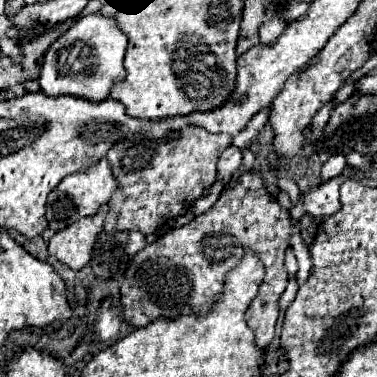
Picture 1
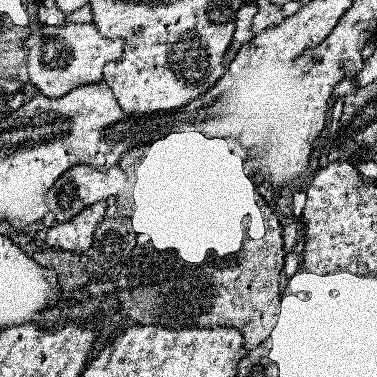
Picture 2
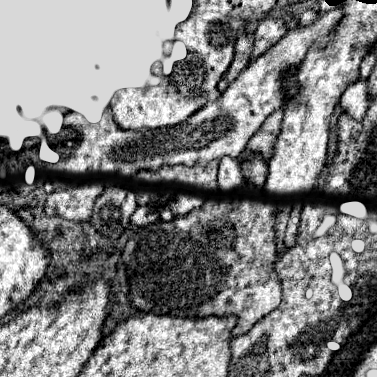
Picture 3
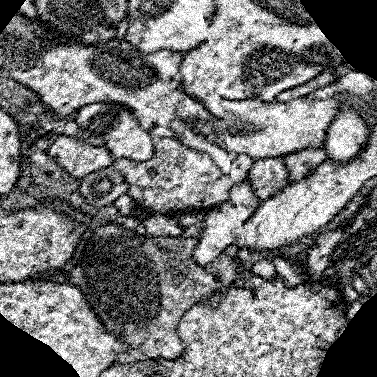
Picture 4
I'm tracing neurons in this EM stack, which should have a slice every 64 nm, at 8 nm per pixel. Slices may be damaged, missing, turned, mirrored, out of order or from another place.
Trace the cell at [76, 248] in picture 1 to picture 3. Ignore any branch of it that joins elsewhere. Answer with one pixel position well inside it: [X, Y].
[73, 205]

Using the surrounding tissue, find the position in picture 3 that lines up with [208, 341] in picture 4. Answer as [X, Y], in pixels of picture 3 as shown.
[288, 270]

